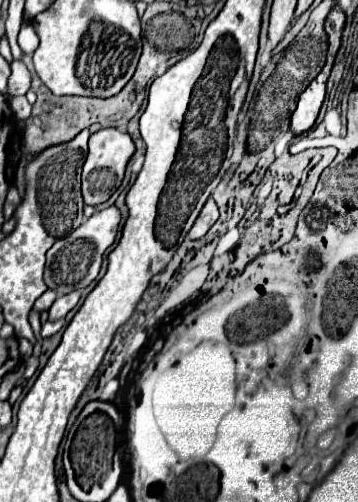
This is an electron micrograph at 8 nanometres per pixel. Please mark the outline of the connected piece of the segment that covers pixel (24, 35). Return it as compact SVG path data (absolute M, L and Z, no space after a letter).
M23 22L18 34L17 42L25 54L32 54L39 45L39 37L35 33L31 22Z

